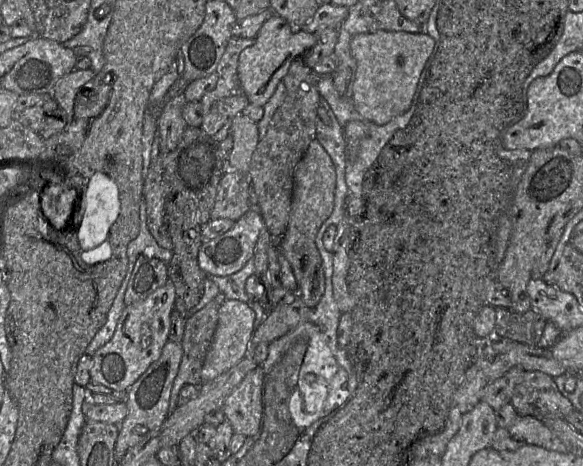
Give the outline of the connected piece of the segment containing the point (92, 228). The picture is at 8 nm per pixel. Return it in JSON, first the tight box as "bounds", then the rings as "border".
{"bounds":[77,172,120,251],"border":[[[96,172],[89,180],[83,201],[83,218],[78,231],[77,241],[83,251],[92,250],[108,238],[111,225],[120,212],[119,189],[113,179]]]}

